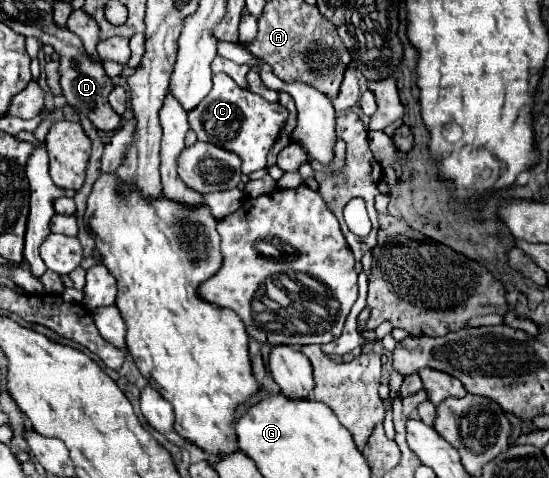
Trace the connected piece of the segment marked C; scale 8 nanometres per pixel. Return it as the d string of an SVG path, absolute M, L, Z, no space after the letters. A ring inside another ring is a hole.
M214 74L212 80L212 92L188 114L190 128L198 134L198 140L238 154L242 160L242 174L266 168L266 154L280 134L288 110L280 102L268 102L246 88L238 88L238 84L226 74Z

